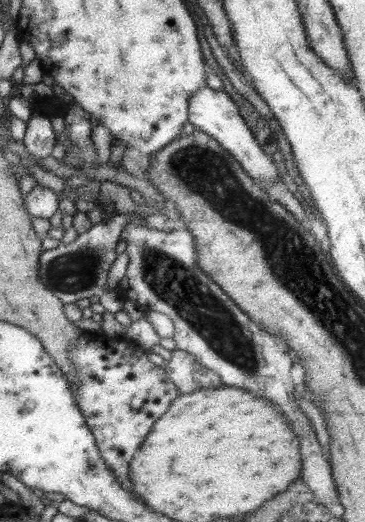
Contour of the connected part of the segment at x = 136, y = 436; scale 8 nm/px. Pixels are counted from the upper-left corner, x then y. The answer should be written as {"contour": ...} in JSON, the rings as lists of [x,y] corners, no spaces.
{"contour":[[[81,332],[70,347],[69,358],[77,370],[77,379],[71,386],[75,403],[94,435],[102,458],[122,486],[143,502],[131,484],[129,462],[150,434],[152,426],[181,394],[179,388],[168,380],[163,367],[150,362],[147,351],[128,340],[108,338],[102,332]]]}

